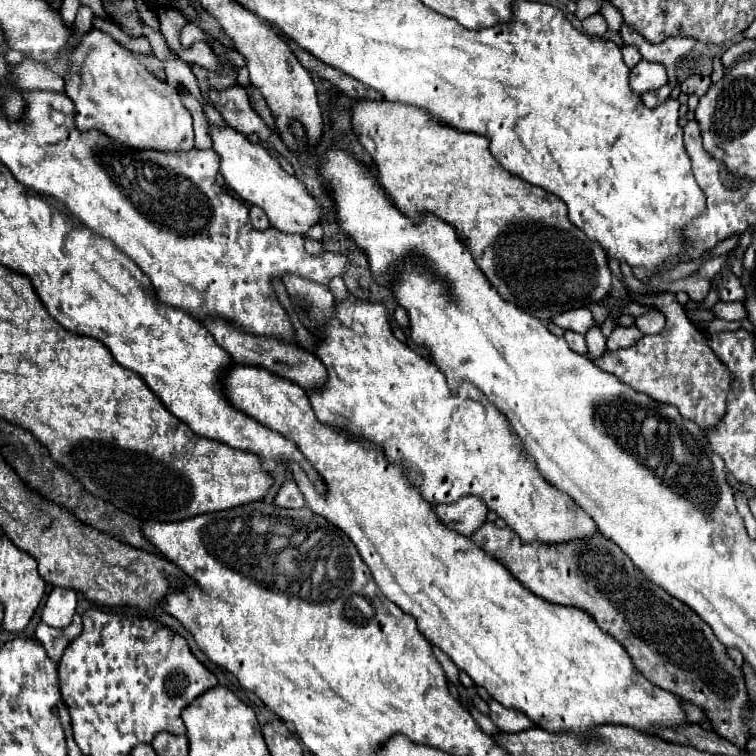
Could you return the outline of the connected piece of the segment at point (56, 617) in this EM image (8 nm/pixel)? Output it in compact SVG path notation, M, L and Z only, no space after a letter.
M54 588L42 610L42 622L54 628L66 628L76 612L76 592L72 588Z

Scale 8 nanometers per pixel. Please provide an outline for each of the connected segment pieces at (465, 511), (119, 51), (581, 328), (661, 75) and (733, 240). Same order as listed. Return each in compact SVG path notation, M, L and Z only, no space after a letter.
M462 496L452 504L440 504L436 512L444 524L456 528L464 536L472 536L486 522L488 506L478 496Z
M92 28L72 50L64 94L74 102L78 130L100 130L132 148L180 152L194 148L192 116L182 106L176 88L156 78L136 54L122 48L112 36Z
M576 308L570 312L558 314L552 318L552 322L564 330L572 330L582 336L586 336L586 332L596 326L596 320L592 318L592 312L588 308Z
M640 60L632 70L630 70L630 86L636 94L642 94L646 90L656 90L668 82L668 74L664 64L658 62L648 62Z
M734 234L730 238L717 244L717 246L715 246L715 248L712 249L712 258L714 258L716 256L720 256L722 254L726 254L726 253L730 252L731 250L733 250L737 244L739 238L740 238L739 234Z

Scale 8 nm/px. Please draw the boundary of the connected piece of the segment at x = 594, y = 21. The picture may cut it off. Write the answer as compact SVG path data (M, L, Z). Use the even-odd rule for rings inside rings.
M594 14L590 18L584 18L582 20L582 28L584 28L586 34L596 34L596 36L604 36L606 30L608 30L606 28L606 22L604 22L604 18L600 14Z

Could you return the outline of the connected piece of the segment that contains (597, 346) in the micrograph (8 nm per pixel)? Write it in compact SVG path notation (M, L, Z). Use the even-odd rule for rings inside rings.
M600 326L594 328L592 332L588 332L586 344L588 344L588 352L590 352L592 358L600 358L604 354L604 350L606 350L606 338L602 336Z

